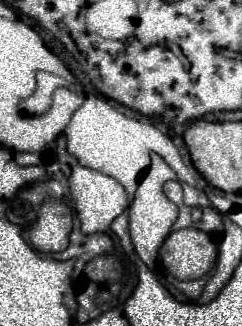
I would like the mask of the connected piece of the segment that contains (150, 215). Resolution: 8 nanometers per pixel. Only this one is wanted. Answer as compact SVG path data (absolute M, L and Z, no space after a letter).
M153 154L151 156L151 166L145 174L145 178L141 180L137 192L135 192L135 200L133 204L129 206L129 234L131 234L131 242L139 254L139 258L151 268L155 270L157 268L157 254L159 254L159 248L161 244L165 242L165 238L169 236L171 232L171 226L177 218L177 214L171 214L171 210L167 208L177 208L173 206L173 202L169 202L169 198L163 194L163 184L167 180L177 180L175 172L171 170L171 166L159 156L159 154Z

